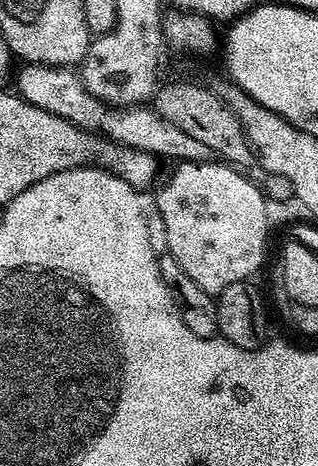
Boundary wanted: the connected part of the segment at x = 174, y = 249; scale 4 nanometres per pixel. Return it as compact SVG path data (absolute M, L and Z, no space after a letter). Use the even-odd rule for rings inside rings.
M221 160L214 162L179 162L176 170L168 176L158 187L159 195L155 198L155 206L159 209L159 218L163 221L163 238L167 241L165 246L166 253L173 256L173 260L177 260L177 264L181 264L181 268L185 268L185 272L193 280L193 284L197 284L205 292L209 292L213 296L217 296L225 288L229 288L229 284L237 284L238 282L246 282L259 270L259 265L263 262L263 253L267 250L267 209L269 203L263 196L263 191L258 185L255 186L246 178L246 173L240 169L226 164Z

